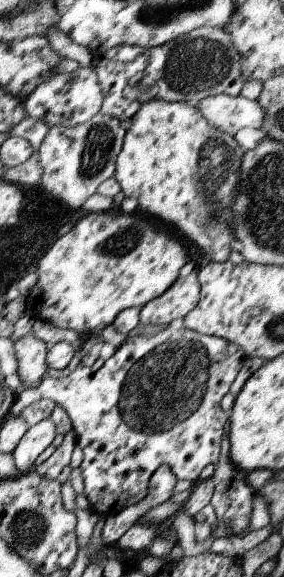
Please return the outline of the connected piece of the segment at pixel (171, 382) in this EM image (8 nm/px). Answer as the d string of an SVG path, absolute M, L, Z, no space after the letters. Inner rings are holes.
M168 325L153 337L128 337L96 372L79 365L66 377L45 376L36 391L42 398L51 399L63 407L71 419L71 429L77 435L77 445L83 453L79 468L83 494L89 501L88 509L100 517L108 517L140 503L148 493L150 477L162 465L168 465L177 480L188 479L197 484L202 469L210 463L218 463L223 427L229 420L220 408L220 401L230 392L230 385L242 369L245 358L243 349L236 343L202 335L184 326L175 329Z

